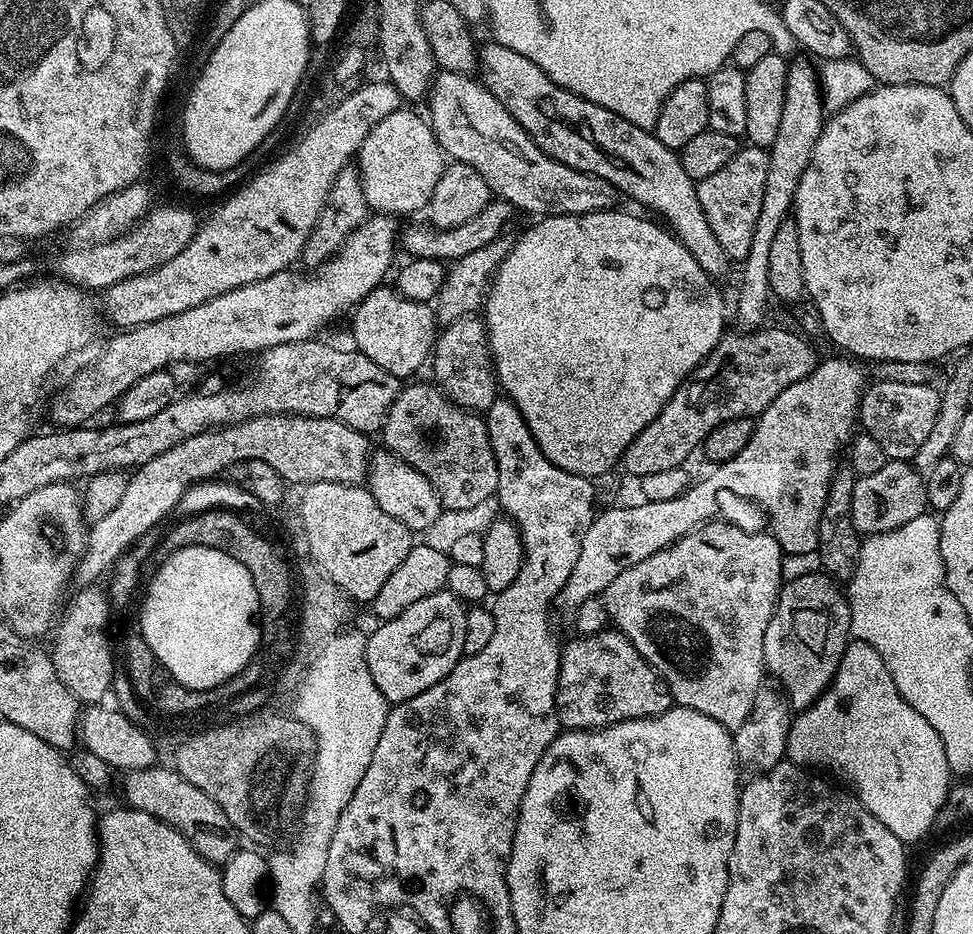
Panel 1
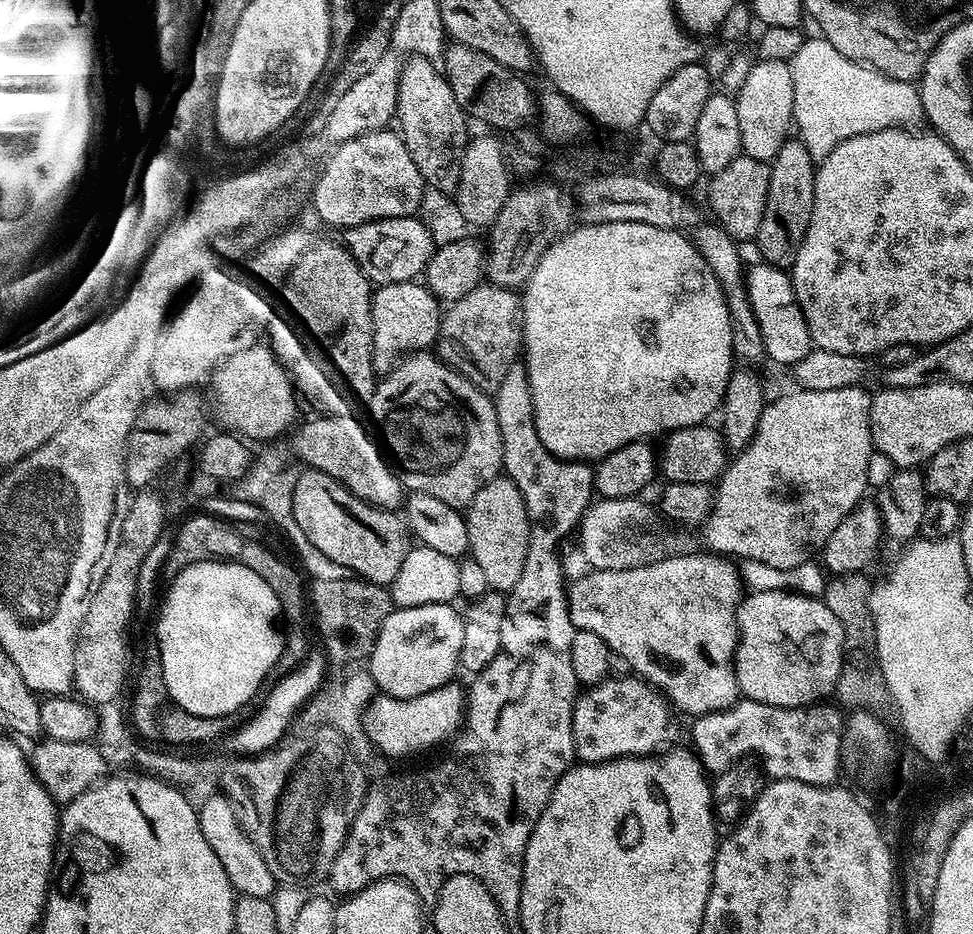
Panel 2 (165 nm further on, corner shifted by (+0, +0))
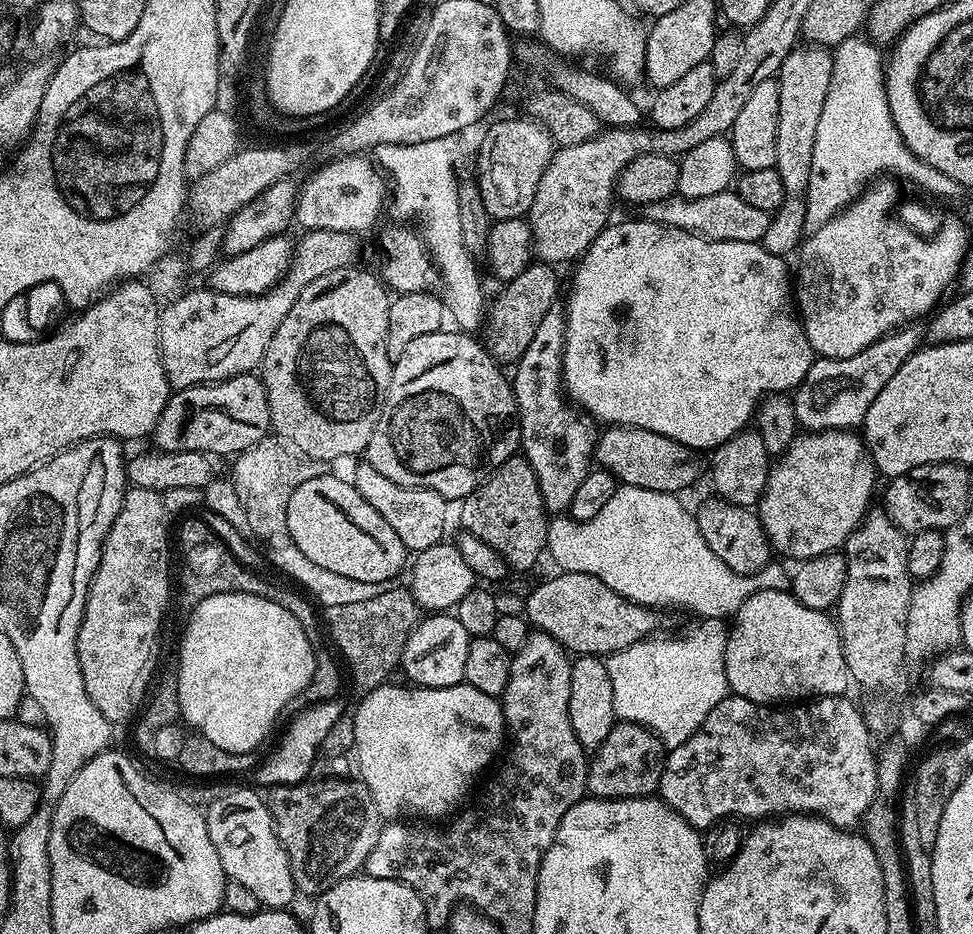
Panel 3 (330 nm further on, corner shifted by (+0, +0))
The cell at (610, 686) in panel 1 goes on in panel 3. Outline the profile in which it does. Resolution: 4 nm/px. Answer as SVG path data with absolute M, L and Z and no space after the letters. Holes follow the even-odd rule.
M616 722L591 757L588 792L601 800L653 795L659 789L665 759L664 743L650 729L643 728L641 724Z

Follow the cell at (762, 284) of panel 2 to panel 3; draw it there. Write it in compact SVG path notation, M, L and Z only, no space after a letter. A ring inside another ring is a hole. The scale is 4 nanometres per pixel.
M643 218L624 220L621 224L609 223L575 265L577 268L572 276L572 289L568 292L568 304L564 308L564 390L571 403L597 421L605 420L605 425L654 430L654 434L674 438L674 442L682 442L682 446L697 450L717 448L745 431L753 423L760 401L766 396L788 394L799 388L814 359L810 338L806 338L794 303L790 268L784 264L787 264L785 257L770 254L760 242L708 240L704 236L695 236L693 232L656 224L653 220Z

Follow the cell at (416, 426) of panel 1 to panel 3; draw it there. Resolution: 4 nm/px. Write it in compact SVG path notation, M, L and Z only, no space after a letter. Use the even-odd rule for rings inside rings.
M441 330L434 334L422 334L422 338L414 338L414 342L410 342L410 346L406 346L406 350L402 350L402 358L394 361L390 390L386 394L384 408L380 411L380 417L374 426L374 434L366 449L366 462L370 466L374 466L374 470L378 470L378 474L390 478L390 482L398 482L402 486L410 486L411 488L429 488L442 494L449 502L460 502L465 496L471 494L483 480L488 479L498 466L502 466L502 462L506 462L511 456L515 456L521 451L520 417L516 411L516 399L505 369L493 360L487 348L475 335L461 330L448 331Z

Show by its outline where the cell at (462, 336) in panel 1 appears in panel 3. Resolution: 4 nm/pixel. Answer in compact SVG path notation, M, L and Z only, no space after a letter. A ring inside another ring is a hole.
M532 262L517 277L505 283L496 301L487 305L482 343L493 360L512 366L522 358L526 346L530 346L530 338L534 338L534 330L538 330L538 322L542 322L542 314L549 312L557 303L556 272L551 264Z

